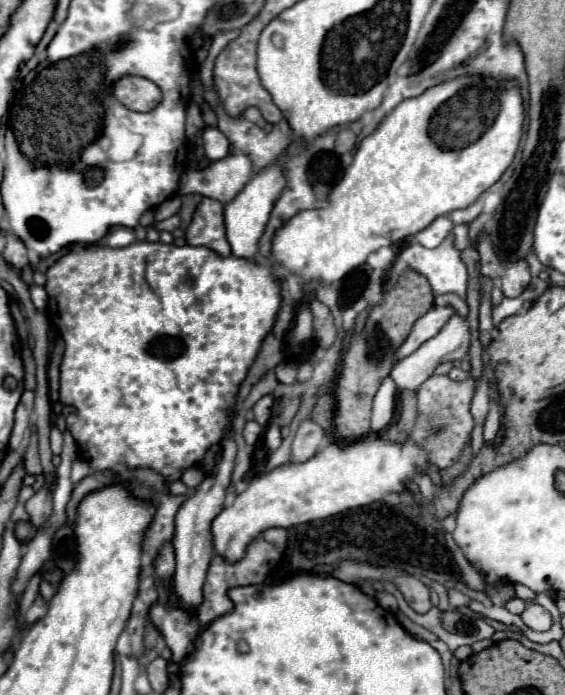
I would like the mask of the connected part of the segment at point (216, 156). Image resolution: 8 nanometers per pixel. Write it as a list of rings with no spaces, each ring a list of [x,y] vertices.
[[[212,127],[204,129],[204,153],[210,161],[220,161],[230,153],[230,143],[222,131]]]

